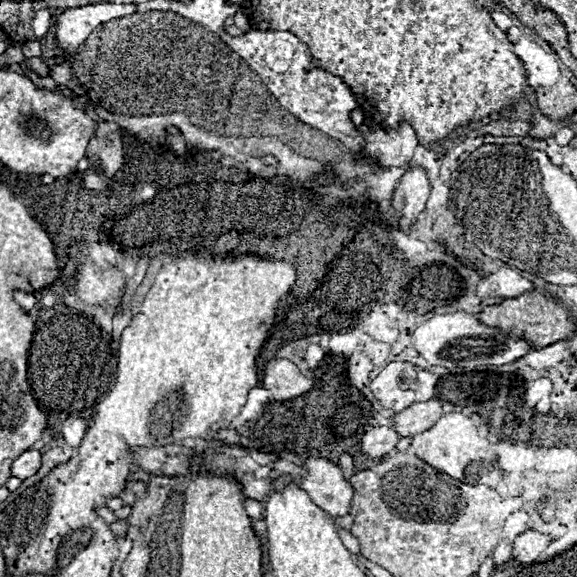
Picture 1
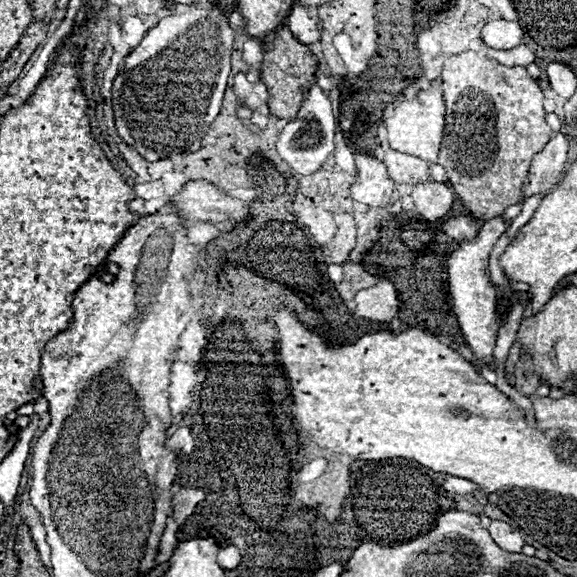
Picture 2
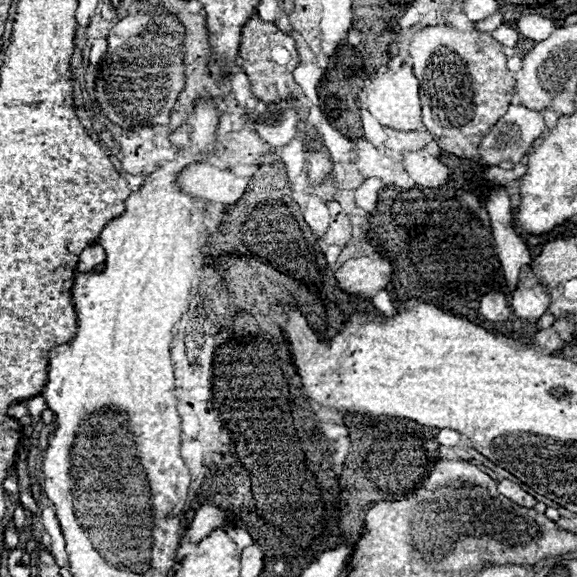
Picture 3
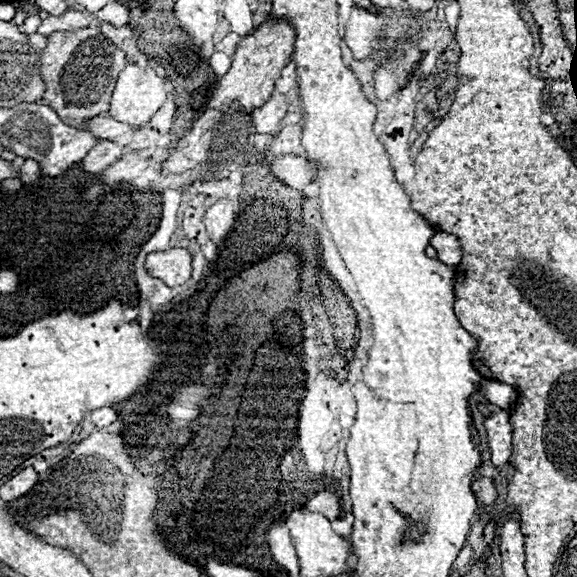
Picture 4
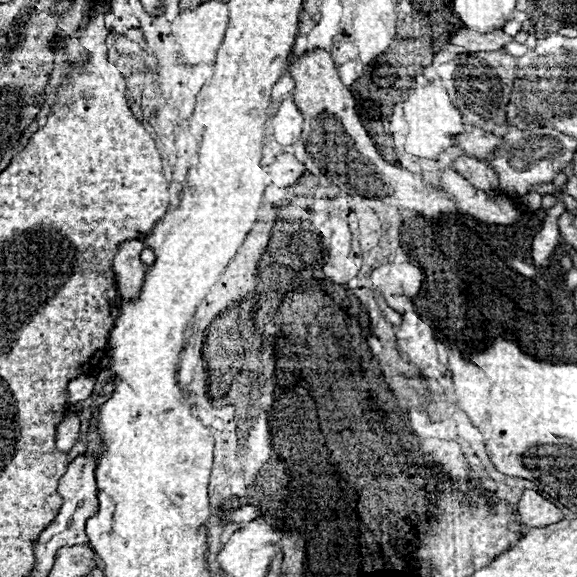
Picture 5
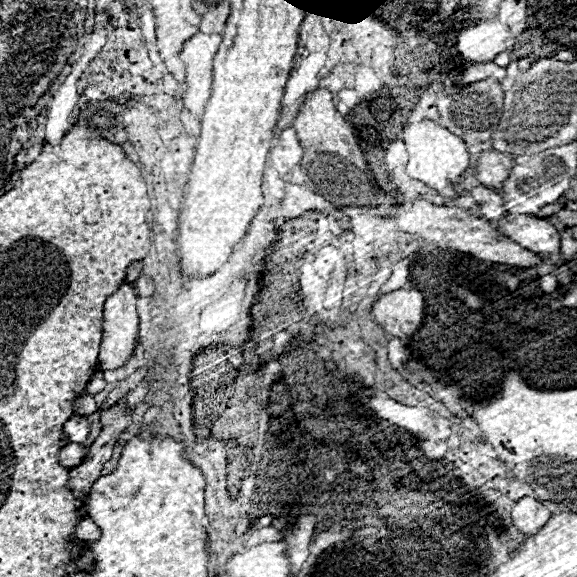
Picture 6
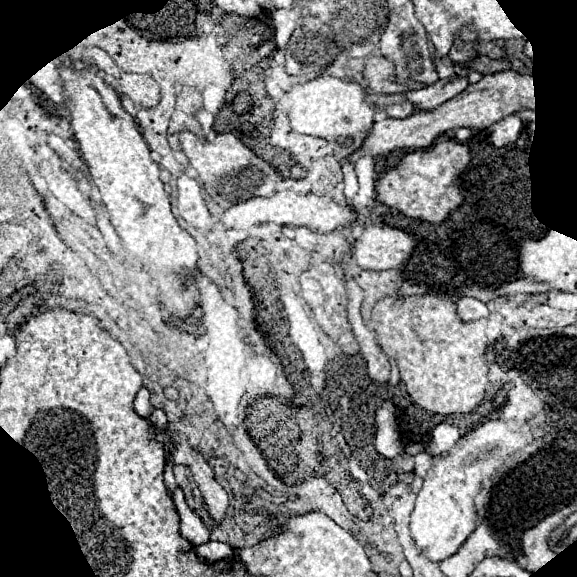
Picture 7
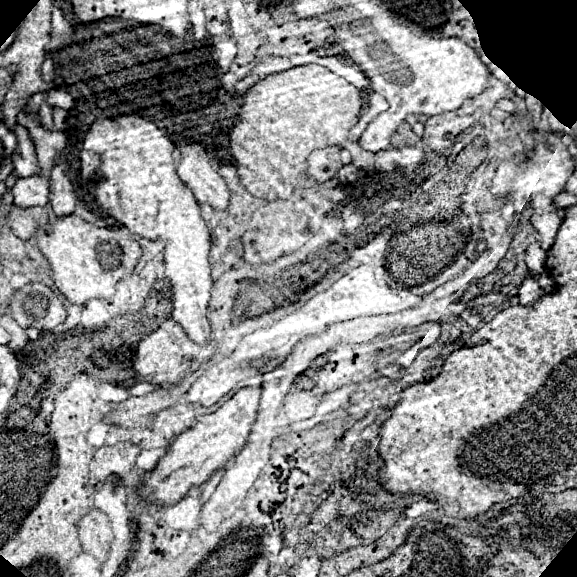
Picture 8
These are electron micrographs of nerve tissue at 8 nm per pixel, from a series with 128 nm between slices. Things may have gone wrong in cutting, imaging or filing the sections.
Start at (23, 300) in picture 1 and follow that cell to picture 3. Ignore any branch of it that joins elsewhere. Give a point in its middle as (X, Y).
(321, 574)

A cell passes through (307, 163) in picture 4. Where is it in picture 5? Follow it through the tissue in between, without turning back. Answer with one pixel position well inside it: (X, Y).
(286, 171)

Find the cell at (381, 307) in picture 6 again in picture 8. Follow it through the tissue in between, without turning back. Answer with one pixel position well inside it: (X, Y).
(194, 170)

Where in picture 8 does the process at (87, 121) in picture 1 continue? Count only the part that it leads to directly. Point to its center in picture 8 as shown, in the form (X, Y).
(419, 74)

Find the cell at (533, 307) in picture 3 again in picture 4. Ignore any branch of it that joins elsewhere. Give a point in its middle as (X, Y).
(2, 282)

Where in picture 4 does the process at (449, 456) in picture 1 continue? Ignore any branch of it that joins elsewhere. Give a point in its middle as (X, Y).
(140, 92)

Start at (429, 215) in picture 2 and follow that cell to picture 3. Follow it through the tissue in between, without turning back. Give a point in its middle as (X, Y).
(421, 166)

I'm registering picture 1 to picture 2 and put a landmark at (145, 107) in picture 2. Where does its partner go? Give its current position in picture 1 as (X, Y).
(508, 183)

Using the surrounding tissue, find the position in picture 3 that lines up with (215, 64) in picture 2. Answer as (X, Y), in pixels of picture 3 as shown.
(185, 43)

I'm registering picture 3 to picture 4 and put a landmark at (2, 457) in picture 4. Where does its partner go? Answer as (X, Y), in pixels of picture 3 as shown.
(537, 472)

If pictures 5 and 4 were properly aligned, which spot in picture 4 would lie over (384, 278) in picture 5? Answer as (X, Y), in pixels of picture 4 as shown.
(169, 272)

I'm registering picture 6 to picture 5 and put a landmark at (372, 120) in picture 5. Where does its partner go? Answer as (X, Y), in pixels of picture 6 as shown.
(368, 143)

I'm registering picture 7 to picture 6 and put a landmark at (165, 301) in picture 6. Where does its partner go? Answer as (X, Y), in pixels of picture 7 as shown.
(180, 384)

